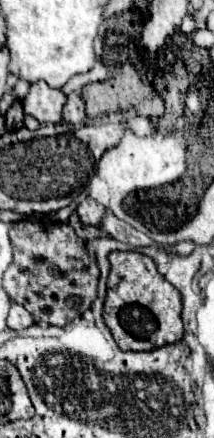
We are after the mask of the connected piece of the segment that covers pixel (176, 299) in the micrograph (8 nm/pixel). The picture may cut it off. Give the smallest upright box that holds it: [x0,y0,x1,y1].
[102,251,184,351]

